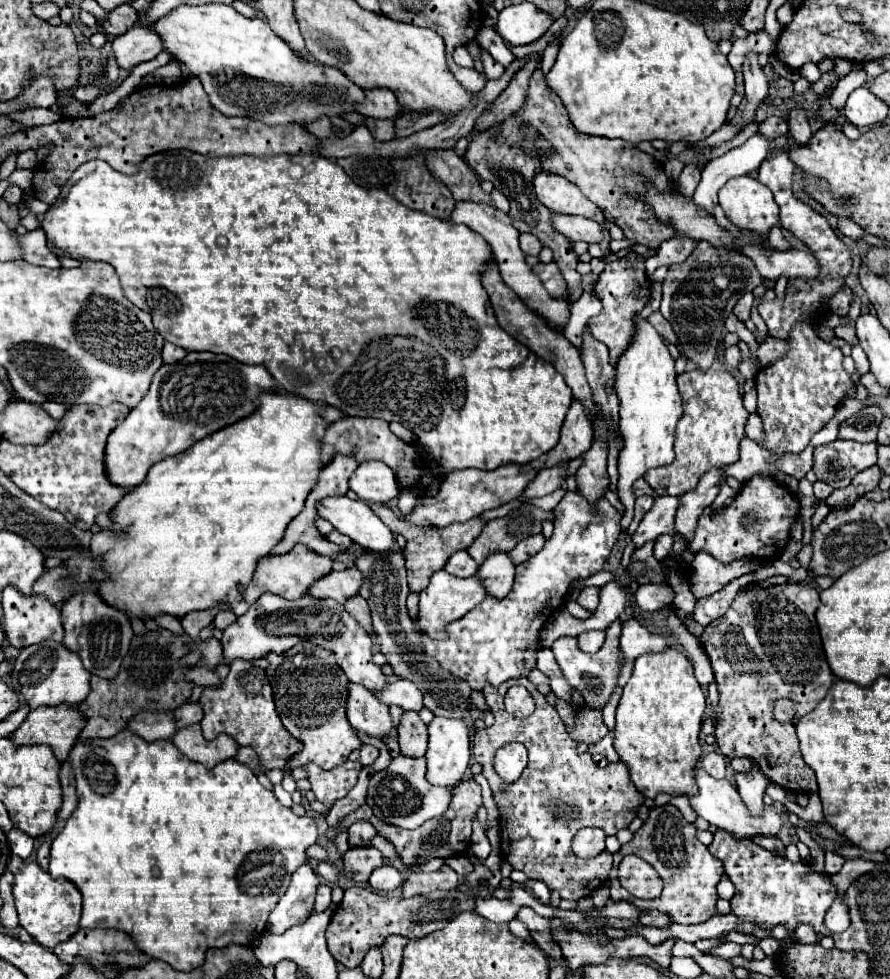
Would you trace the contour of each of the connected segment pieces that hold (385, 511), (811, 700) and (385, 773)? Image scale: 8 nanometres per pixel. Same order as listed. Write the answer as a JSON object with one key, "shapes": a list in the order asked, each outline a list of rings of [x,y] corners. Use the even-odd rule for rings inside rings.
{"shapes":[[[[369,504],[369,508],[381,518],[381,522],[385,526],[389,526],[389,530],[397,532],[397,534],[403,534],[405,540],[407,540],[407,550],[403,550],[403,556],[407,560],[407,580],[409,580],[409,588],[411,592],[423,592],[429,584],[429,578],[433,572],[437,570],[443,570],[445,564],[447,564],[447,558],[459,550],[467,550],[473,540],[481,534],[485,522],[479,520],[479,518],[473,518],[469,522],[463,522],[463,524],[451,524],[447,528],[419,528],[419,526],[411,526],[407,524],[403,518],[397,518],[393,514],[393,510],[389,510],[387,506],[383,504]]],[[[805,582],[751,588],[739,592],[731,608],[705,626],[701,636],[719,684],[715,738],[721,754],[729,760],[735,756],[755,760],[765,776],[793,794],[817,792],[815,774],[799,752],[795,726],[803,714],[815,710],[835,680],[825,660],[817,622],[813,622],[817,606],[819,592]],[[779,700],[791,700],[799,714],[793,714],[793,720],[777,720],[775,704]]],[[[399,754],[391,760],[391,764],[377,772],[367,790],[367,804],[373,814],[385,824],[393,824],[399,828],[419,828],[425,820],[441,816],[451,802],[451,788],[433,786],[425,778],[425,758],[407,758]]]]}

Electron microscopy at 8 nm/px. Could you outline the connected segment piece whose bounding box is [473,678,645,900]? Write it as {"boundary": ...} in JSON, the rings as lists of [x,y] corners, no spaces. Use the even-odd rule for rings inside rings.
{"boundary":[[[527,678],[507,680],[503,686],[487,686],[483,690],[485,700],[495,716],[491,728],[479,730],[473,736],[473,756],[483,766],[483,776],[487,778],[493,798],[501,814],[501,854],[513,866],[521,870],[529,880],[541,880],[549,890],[557,890],[565,900],[579,900],[591,896],[599,886],[607,882],[613,856],[609,852],[597,858],[583,860],[571,850],[571,840],[581,828],[603,828],[607,836],[617,834],[627,828],[637,816],[637,808],[645,802],[645,796],[635,790],[629,780],[627,766],[607,766],[599,768],[591,754],[579,756],[575,752],[577,744],[565,730],[557,710],[545,700],[543,694]],[[511,686],[525,686],[535,698],[535,712],[529,718],[515,718],[505,710],[503,698]],[[521,742],[529,752],[529,764],[521,778],[505,784],[495,774],[493,758],[495,752],[509,744]]]}

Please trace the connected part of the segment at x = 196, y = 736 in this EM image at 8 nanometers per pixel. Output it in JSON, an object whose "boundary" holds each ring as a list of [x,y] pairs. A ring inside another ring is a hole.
{"boundary":[[[201,726],[179,730],[173,736],[173,742],[187,758],[191,758],[193,762],[203,762],[207,768],[213,768],[227,758],[235,758],[235,750],[239,750],[239,744],[227,734],[219,734],[211,742],[205,740],[201,734]]]}

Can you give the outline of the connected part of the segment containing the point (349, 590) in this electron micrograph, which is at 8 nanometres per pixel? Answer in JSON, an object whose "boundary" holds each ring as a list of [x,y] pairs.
{"boundary":[[[347,568],[341,572],[333,570],[331,574],[319,578],[319,582],[311,584],[311,590],[307,594],[311,594],[313,598],[333,598],[343,604],[347,598],[351,598],[359,592],[361,580],[363,580],[363,576],[355,568]]]}

